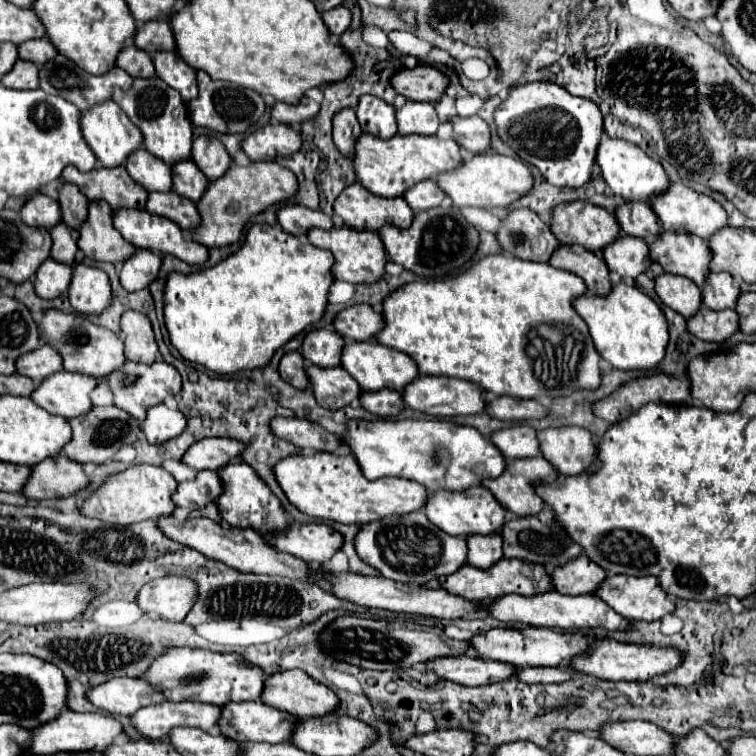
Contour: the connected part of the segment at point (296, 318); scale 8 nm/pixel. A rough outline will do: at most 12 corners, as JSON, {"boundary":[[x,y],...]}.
{"boundary":[[251,224],[169,272],[171,344],[217,374],[265,366],[323,316],[329,250]]}

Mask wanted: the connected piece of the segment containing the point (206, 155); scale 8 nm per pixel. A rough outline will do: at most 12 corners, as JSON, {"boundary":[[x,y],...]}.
{"boundary":[[213,136],[193,140],[191,160],[209,180],[231,164]]}

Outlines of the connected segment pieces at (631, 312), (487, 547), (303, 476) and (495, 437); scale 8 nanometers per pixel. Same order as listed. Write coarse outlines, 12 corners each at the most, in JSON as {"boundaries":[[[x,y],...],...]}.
{"boundaries":[[[635,284],[577,296],[603,360],[649,370],[665,356],[667,320]],[[473,534],[467,564],[489,568],[503,558],[501,534]],[[347,452],[273,466],[311,518],[367,524],[425,506],[405,478],[367,480]],[[525,424],[493,432],[505,460],[541,452],[537,432]]]}

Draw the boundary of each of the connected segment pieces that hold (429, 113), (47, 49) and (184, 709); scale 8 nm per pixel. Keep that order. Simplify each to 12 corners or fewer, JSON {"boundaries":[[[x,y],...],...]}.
{"boundaries":[[[407,100],[397,110],[399,134],[435,134],[429,102]],[[47,38],[19,44],[19,58],[45,64],[57,50]],[[163,702],[137,710],[131,724],[149,740],[173,726],[217,732],[213,704]]]}

